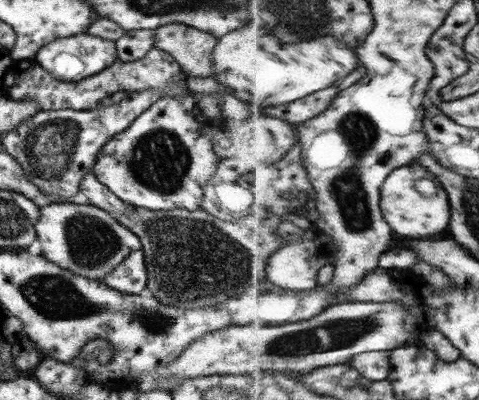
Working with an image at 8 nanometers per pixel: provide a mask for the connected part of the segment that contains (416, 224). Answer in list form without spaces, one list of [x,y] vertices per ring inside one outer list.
[[[411,163],[406,166],[398,167],[390,173],[391,179],[387,179],[387,187],[383,187],[383,205],[382,211],[387,223],[394,228],[394,232],[404,236],[417,239],[429,239],[435,235],[441,235],[449,229],[451,223],[451,204],[450,196],[444,187],[438,187],[439,193],[435,197],[423,197],[422,193],[417,191],[415,181],[429,177],[437,181],[433,174],[429,173],[425,167],[419,164]]]

